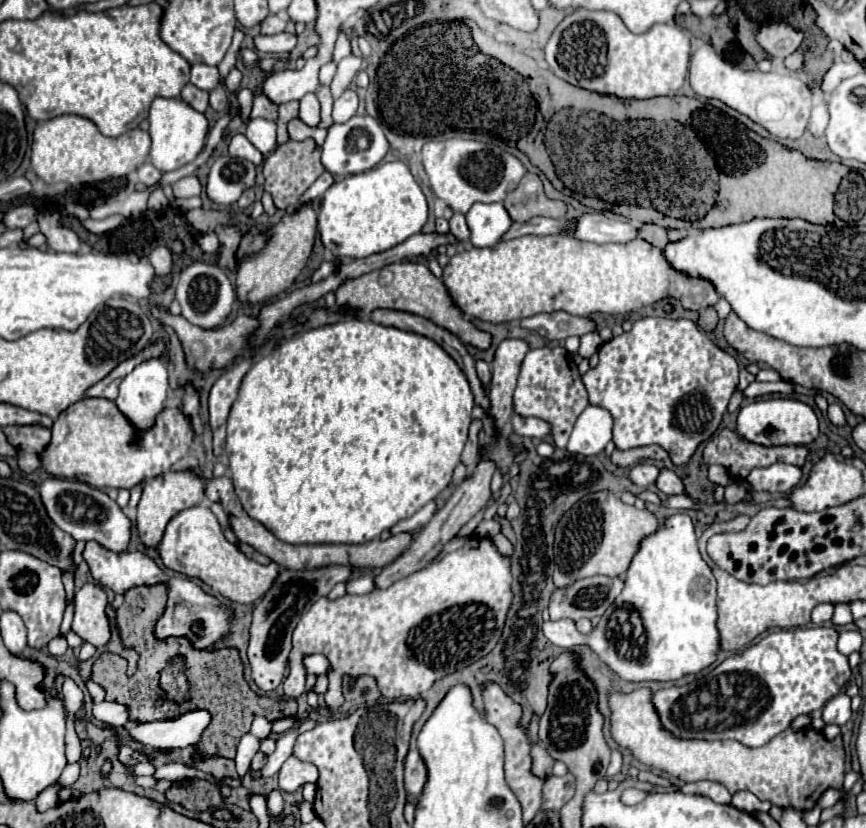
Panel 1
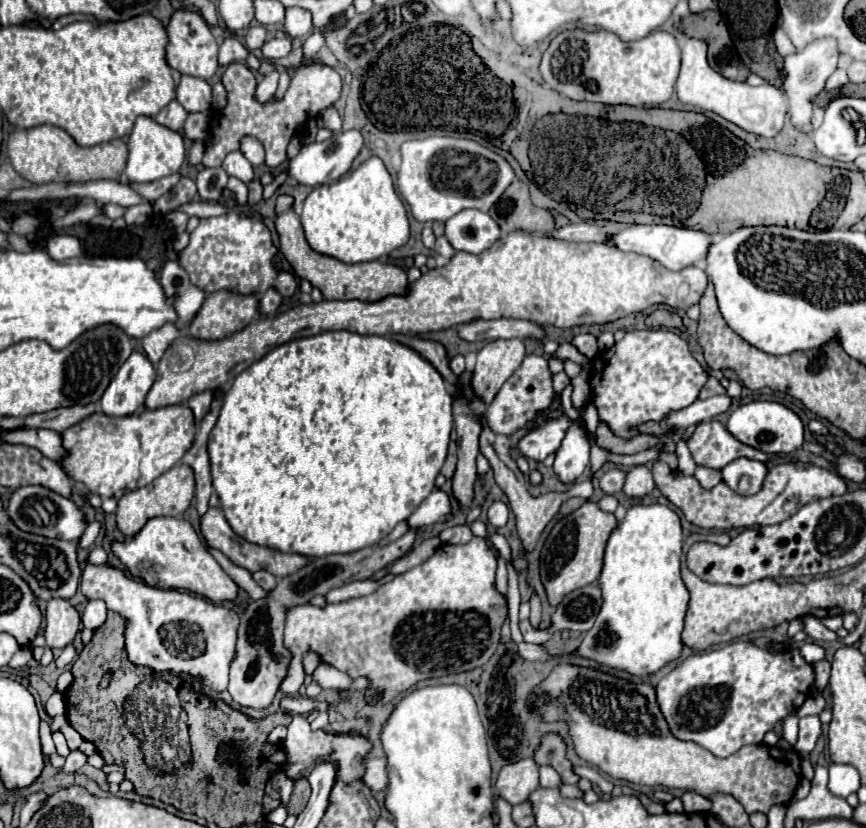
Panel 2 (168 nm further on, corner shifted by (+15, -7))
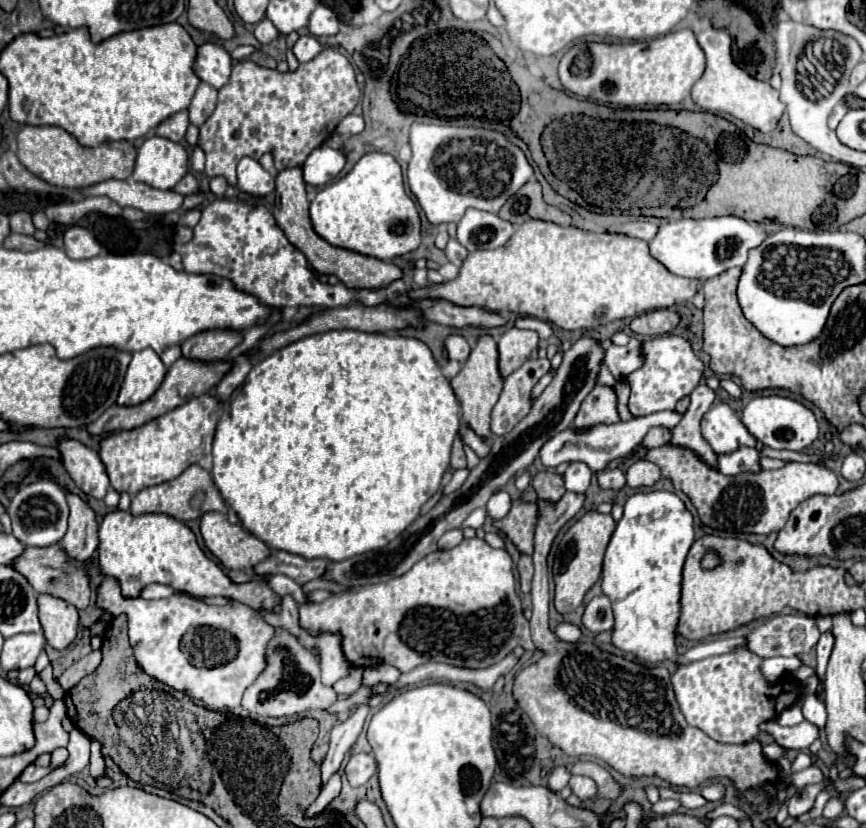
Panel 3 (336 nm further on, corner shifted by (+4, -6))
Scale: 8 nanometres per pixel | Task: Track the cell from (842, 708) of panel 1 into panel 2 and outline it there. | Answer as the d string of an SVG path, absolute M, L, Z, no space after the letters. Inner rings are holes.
M804 716L798 724L798 742L794 744L796 752L812 752L816 740L820 736L820 720L818 716Z

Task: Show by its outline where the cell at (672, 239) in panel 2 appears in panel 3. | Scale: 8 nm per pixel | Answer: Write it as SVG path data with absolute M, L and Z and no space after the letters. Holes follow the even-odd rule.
M713 217L713 219L679 219L667 221L659 227L657 235L649 241L651 255L663 263L671 273L681 277L691 277L697 281L711 279L729 267L743 267L747 261L747 251L761 245L765 233L759 231L757 223L743 221L739 217ZM729 241L735 241L735 247L729 251ZM729 251L729 255L727 255Z

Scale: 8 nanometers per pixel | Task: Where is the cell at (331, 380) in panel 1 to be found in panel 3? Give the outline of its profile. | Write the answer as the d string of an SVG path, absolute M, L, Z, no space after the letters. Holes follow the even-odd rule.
M347 329L309 335L257 361L251 367L245 383L229 397L229 401L223 403L223 415L217 423L213 439L213 481L219 487L223 499L243 521L243 527L271 549L283 549L307 559L319 557L329 561L343 561L385 547L417 519L421 507L439 491L441 477L449 467L451 445L461 427L459 409L461 407L449 385L449 379L441 373L441 367L433 359L429 347L413 337Z

